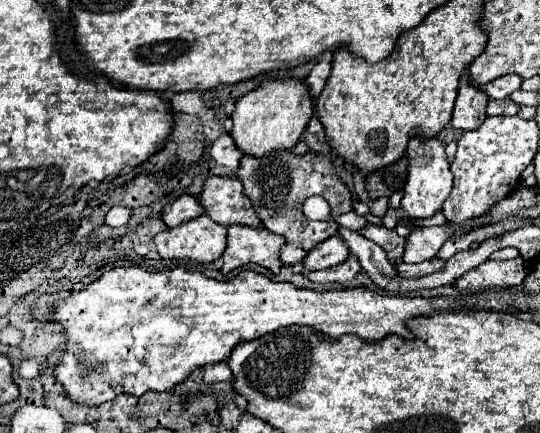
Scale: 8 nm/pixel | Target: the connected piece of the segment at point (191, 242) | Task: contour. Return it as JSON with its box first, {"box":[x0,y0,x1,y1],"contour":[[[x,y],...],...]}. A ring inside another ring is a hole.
{"box":[154,215,226,263],"contour":[[[200,215],[174,229],[162,231],[154,239],[158,253],[164,259],[192,259],[210,263],[224,253],[226,227]]]}

